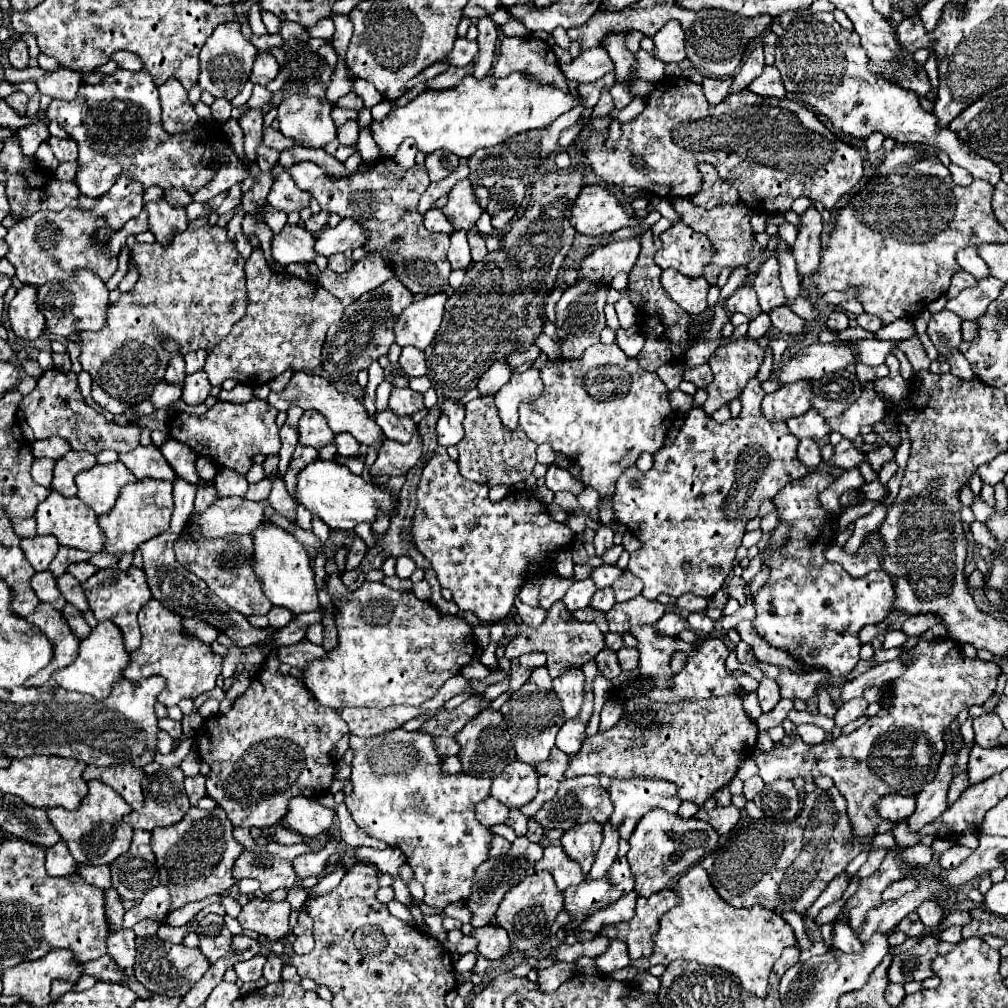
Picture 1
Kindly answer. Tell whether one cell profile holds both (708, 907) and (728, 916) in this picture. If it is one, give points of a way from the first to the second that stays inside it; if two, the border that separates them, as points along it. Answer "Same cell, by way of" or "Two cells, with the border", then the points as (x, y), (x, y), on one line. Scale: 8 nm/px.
Same cell, by way of (718, 913)

